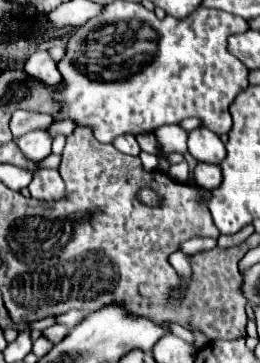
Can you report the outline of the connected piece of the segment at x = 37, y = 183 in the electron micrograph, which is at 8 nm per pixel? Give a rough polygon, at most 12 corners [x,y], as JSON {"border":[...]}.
{"border":[[58,170],[34,172],[28,188],[40,200],[64,196]]}

